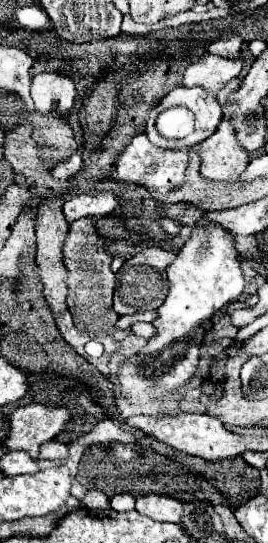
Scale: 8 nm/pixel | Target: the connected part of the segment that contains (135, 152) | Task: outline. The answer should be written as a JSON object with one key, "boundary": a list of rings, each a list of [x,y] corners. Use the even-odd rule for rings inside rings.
{"boundary":[[[145,134],[135,136],[117,162],[117,174],[123,184],[139,186],[141,180],[145,180],[145,190],[149,192],[161,190],[161,194],[177,190],[185,180],[185,170],[187,170],[187,150],[163,150],[159,146],[153,146],[145,138]]]}

